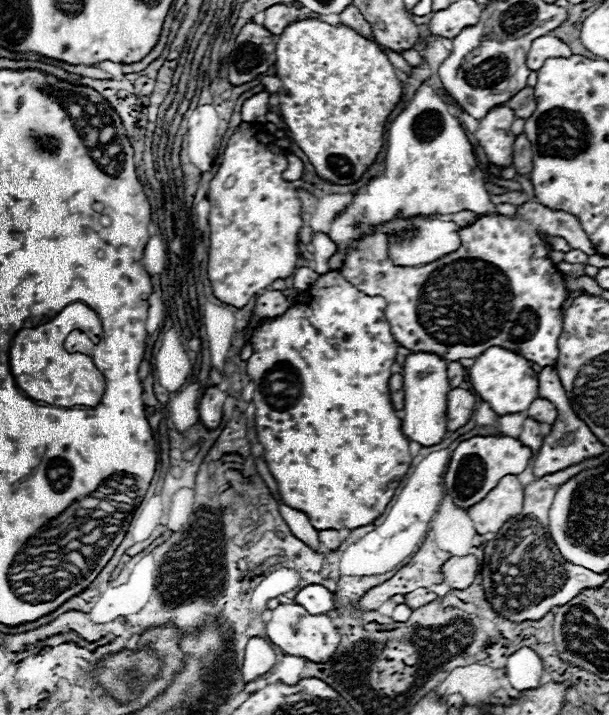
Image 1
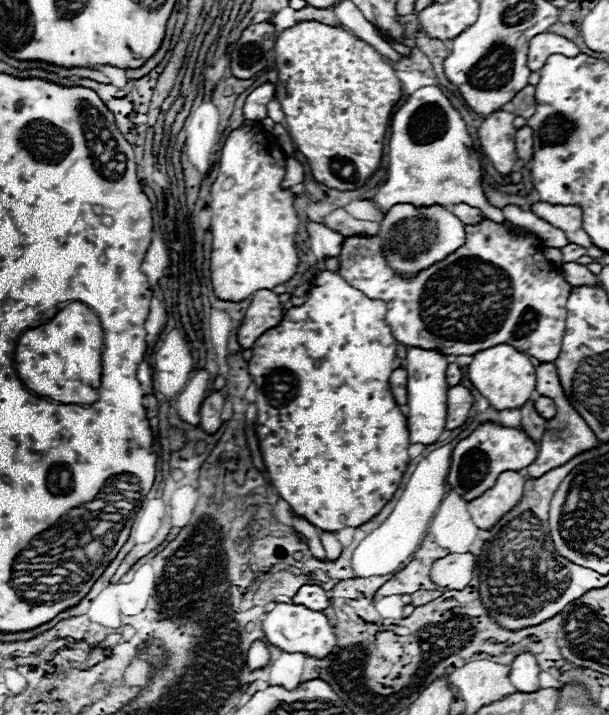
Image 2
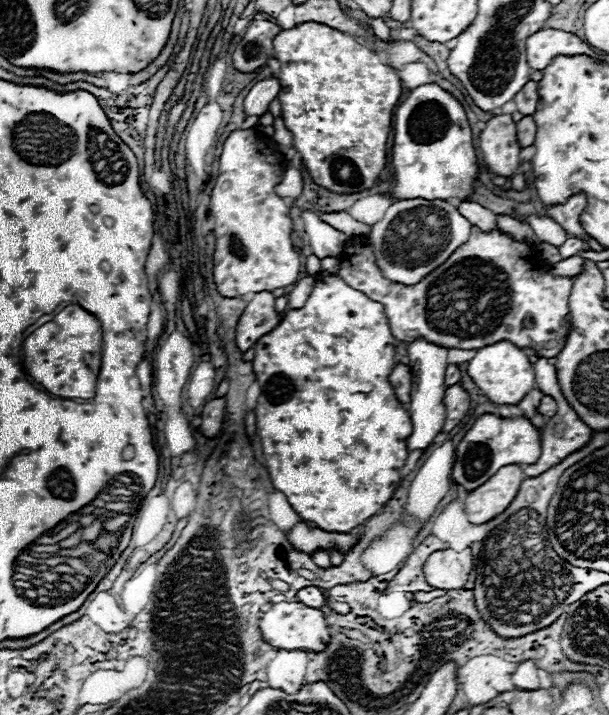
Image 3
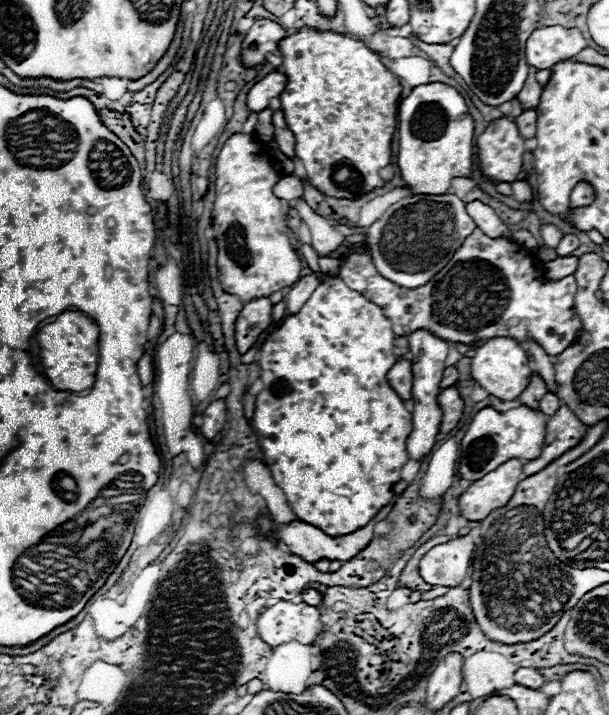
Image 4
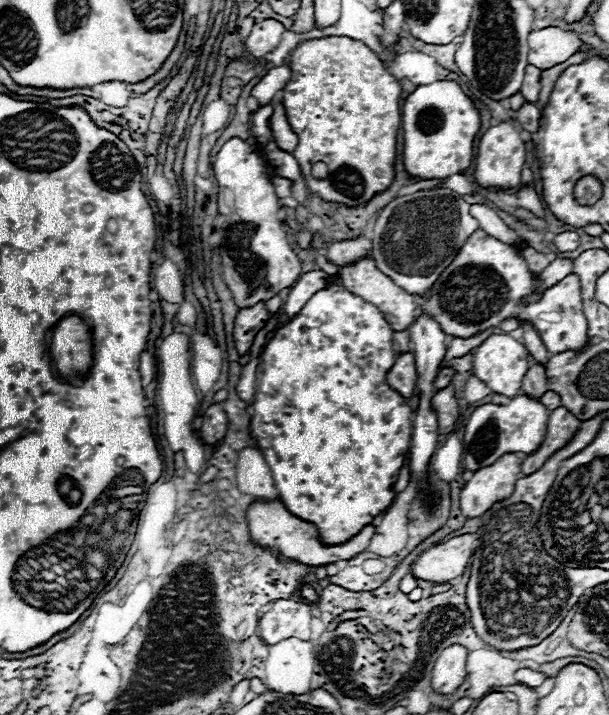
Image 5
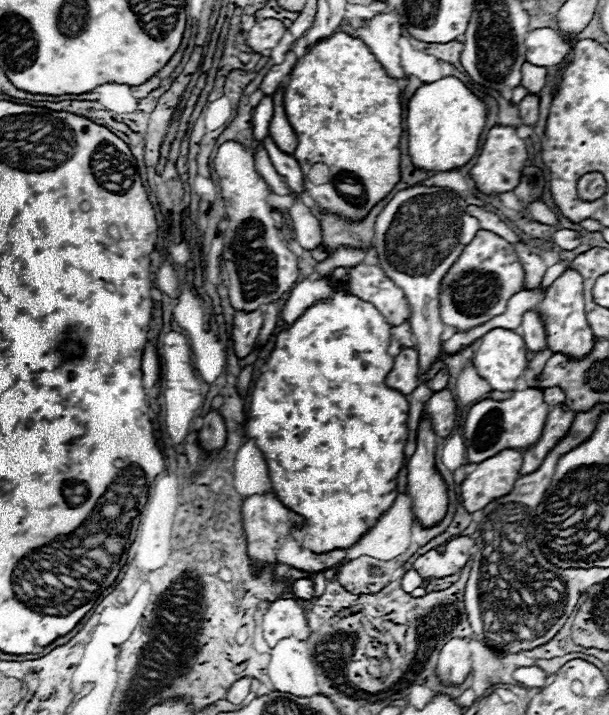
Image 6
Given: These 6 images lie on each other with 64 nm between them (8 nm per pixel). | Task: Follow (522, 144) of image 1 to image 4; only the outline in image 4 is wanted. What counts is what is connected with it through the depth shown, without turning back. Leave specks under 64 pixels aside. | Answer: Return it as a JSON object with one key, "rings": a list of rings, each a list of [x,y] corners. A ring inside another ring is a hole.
{"rings":[[[526,110],[518,118],[514,118],[518,132],[522,138],[534,138],[536,134],[536,110]]]}

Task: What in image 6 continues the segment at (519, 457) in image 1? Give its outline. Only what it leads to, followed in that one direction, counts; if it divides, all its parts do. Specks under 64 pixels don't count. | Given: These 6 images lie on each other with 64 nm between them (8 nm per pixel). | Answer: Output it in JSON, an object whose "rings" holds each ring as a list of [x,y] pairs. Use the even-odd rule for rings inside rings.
{"rings":[[[534,388],[512,392],[510,398],[502,402],[482,400],[474,404],[464,424],[466,460],[472,464],[480,464],[496,456],[496,452],[502,452],[504,448],[516,448],[516,450],[530,448],[532,444],[536,444],[536,440],[540,440],[540,432],[544,430],[548,412],[550,412],[550,406],[544,402],[542,390],[534,390]]]}

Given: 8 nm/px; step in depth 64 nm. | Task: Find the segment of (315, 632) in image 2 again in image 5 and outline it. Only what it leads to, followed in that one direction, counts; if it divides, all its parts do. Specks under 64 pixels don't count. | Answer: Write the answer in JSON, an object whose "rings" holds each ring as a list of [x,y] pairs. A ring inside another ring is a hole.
{"rings":[[[276,600],[258,622],[260,638],[266,644],[278,644],[286,638],[310,640],[312,606],[294,600]]]}

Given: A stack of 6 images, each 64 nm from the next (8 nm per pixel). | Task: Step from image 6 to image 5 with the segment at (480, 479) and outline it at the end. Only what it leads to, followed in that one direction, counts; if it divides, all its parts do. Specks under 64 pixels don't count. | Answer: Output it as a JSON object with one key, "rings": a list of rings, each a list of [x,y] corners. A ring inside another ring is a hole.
{"rings":[[[516,454],[502,456],[496,464],[482,468],[460,492],[460,510],[466,518],[482,516],[496,500],[506,500],[520,480],[522,460]]]}

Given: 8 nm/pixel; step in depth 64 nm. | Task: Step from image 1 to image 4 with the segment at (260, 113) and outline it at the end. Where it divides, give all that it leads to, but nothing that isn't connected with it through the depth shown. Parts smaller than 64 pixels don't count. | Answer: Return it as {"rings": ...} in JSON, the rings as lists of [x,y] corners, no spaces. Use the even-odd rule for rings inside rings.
{"rings":[[[272,72],[266,78],[262,78],[258,84],[252,86],[252,90],[248,92],[246,104],[250,112],[262,112],[264,108],[268,108],[270,100],[280,96],[280,92],[286,86],[286,76],[282,72]]]}

